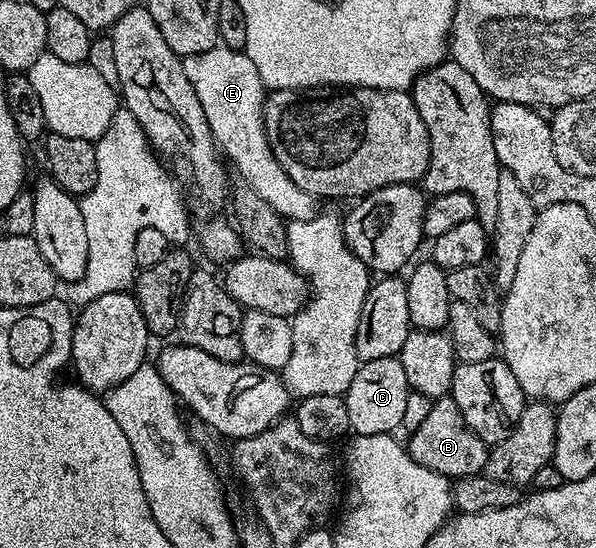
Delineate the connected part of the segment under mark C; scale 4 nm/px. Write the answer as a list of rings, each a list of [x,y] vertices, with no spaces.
[[[398,356],[364,360],[345,394],[351,432],[355,436],[391,434],[402,425],[405,418],[405,398],[409,389],[405,369],[401,367]]]

